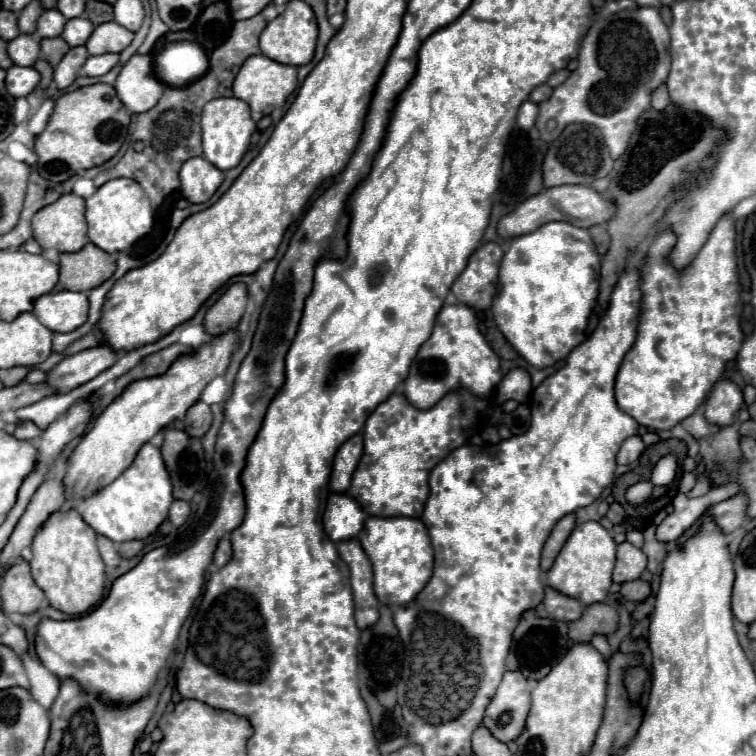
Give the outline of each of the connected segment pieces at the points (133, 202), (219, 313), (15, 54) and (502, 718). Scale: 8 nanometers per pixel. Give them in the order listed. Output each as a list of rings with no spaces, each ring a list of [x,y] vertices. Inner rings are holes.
[[[116,178],[100,186],[90,198],[86,198],[86,222],[88,238],[98,248],[114,254],[130,248],[136,240],[146,236],[152,230],[154,214],[150,200],[142,186],[132,178]]]
[[[234,282],[220,298],[218,302],[208,310],[204,318],[204,328],[212,336],[220,336],[228,330],[234,330],[246,310],[248,290],[244,282]]]
[[[20,34],[8,42],[8,56],[16,66],[32,66],[40,56],[40,44],[30,34]]]
[[[504,672],[504,678],[496,688],[496,696],[486,708],[482,724],[500,742],[512,742],[522,734],[528,712],[530,682],[520,672]]]

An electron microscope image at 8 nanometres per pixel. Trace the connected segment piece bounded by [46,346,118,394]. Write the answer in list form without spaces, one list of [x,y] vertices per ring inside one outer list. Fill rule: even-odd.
[[[94,346],[72,356],[64,356],[46,376],[46,384],[52,386],[58,394],[66,394],[76,386],[92,380],[96,374],[104,372],[118,354],[108,346]]]

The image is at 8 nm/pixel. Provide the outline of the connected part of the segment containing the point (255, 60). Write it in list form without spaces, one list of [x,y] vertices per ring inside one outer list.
[[[254,54],[242,64],[240,72],[236,74],[234,84],[232,84],[232,92],[236,98],[248,102],[254,122],[258,122],[262,116],[270,114],[274,108],[280,108],[286,102],[286,98],[294,92],[296,84],[298,84],[298,80],[296,80],[296,68],[294,66],[280,64],[276,60],[266,58],[264,54]]]

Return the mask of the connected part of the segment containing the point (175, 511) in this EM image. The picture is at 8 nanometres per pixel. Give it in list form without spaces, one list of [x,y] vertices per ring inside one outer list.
[[[174,500],[174,504],[170,506],[170,522],[174,524],[174,526],[182,526],[186,520],[188,520],[188,516],[190,516],[190,512],[192,512],[192,508],[190,508],[190,504],[188,502],[184,502],[184,500]]]

